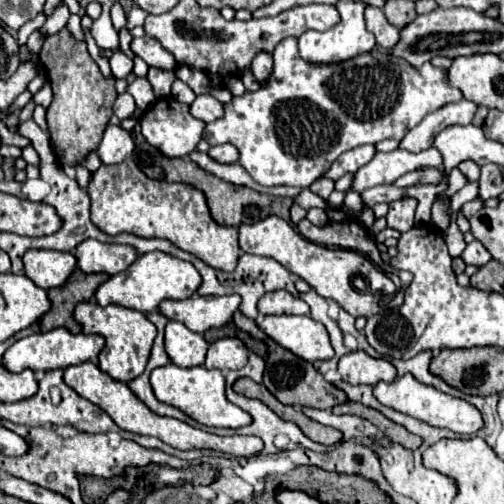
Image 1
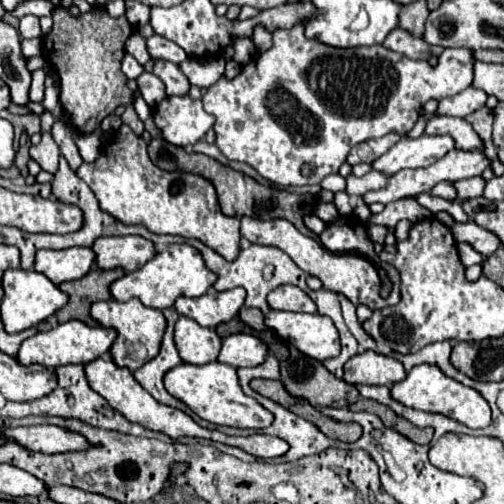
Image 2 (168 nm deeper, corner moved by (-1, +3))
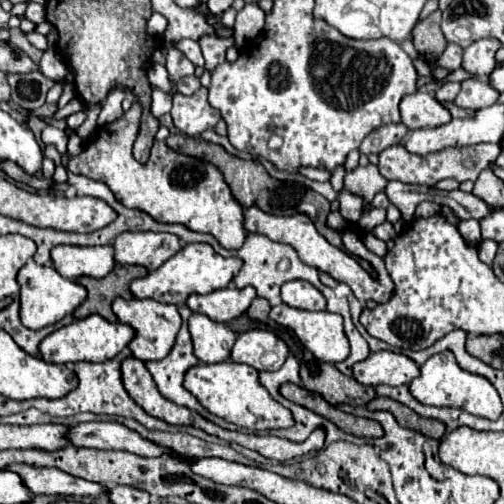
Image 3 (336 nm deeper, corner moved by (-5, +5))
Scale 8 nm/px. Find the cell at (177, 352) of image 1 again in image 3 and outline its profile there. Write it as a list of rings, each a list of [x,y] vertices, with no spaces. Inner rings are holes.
[[[193,313],[187,325],[193,341],[193,355],[201,363],[221,363],[229,359],[231,347],[237,339],[231,329],[227,329],[223,323],[211,321],[201,313]]]

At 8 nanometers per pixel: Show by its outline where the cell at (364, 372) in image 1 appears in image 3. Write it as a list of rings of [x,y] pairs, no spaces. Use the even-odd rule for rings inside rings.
[[[377,351],[353,365],[353,377],[363,385],[405,385],[419,375],[415,361],[401,353]]]

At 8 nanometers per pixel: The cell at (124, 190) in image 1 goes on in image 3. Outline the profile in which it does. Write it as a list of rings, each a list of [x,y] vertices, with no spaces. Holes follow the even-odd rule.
[[[135,99],[131,109],[117,121],[97,129],[97,135],[85,145],[83,153],[69,159],[67,169],[75,175],[85,175],[105,183],[121,205],[141,209],[159,223],[181,223],[197,233],[213,235],[225,249],[239,249],[247,237],[243,227],[243,209],[233,199],[221,171],[201,159],[171,151],[163,141],[155,141],[149,159],[139,163],[131,153],[139,131],[139,117],[141,105]]]

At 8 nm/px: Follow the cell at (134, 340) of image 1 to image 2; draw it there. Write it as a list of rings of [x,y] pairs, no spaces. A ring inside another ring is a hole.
[[[109,299],[109,301],[93,303],[91,315],[103,327],[117,329],[119,335],[115,339],[115,349],[111,349],[111,355],[113,355],[113,361],[119,367],[127,367],[127,369],[135,371],[159,353],[161,339],[163,339],[163,333],[165,333],[165,327],[167,327],[167,321],[165,321],[165,315],[161,313],[161,309],[145,307],[139,299],[131,299],[131,301],[125,301],[125,303]]]

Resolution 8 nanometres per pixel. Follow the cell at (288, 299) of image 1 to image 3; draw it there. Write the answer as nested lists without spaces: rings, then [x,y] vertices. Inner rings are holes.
[[[289,281],[281,287],[281,299],[289,307],[325,311],[325,297],[307,281]]]

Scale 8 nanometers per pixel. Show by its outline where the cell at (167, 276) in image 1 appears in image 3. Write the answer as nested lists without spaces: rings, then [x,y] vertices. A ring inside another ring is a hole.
[[[189,243],[181,247],[181,253],[175,253],[165,265],[147,273],[147,277],[135,279],[129,285],[129,291],[137,299],[155,299],[159,303],[181,303],[193,293],[211,293],[217,289],[225,289],[231,279],[241,269],[241,261],[237,257],[221,257],[207,243]]]

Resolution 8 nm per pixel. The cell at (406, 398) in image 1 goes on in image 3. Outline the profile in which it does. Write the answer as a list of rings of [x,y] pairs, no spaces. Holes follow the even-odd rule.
[[[443,351],[443,353],[437,353],[437,355],[429,357],[421,365],[421,375],[409,383],[409,393],[423,405],[455,407],[455,409],[463,409],[471,415],[485,417],[485,419],[491,419],[491,421],[499,419],[499,415],[503,411],[501,399],[499,399],[499,393],[495,391],[495,387],[485,377],[463,371],[457,365],[451,351]]]

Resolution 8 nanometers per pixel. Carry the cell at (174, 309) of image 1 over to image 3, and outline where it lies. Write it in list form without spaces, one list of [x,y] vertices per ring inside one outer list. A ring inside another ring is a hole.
[[[225,287],[207,295],[191,295],[187,299],[187,307],[195,313],[207,315],[209,319],[217,323],[227,323],[241,313],[245,313],[255,297],[253,287],[237,289],[237,287]]]

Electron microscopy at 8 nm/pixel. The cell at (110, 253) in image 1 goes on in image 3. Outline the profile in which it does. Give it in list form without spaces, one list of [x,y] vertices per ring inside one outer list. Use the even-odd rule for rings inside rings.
[[[121,233],[113,239],[115,261],[121,265],[141,265],[147,271],[159,269],[169,257],[173,257],[181,245],[175,235],[169,233]]]

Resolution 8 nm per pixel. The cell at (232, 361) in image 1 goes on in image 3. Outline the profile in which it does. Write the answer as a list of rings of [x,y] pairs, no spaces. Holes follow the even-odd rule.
[[[251,329],[237,337],[231,351],[231,361],[251,365],[257,371],[277,371],[287,355],[287,345],[271,331]]]

